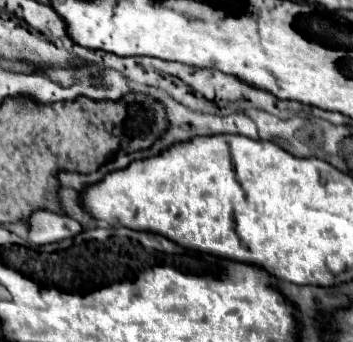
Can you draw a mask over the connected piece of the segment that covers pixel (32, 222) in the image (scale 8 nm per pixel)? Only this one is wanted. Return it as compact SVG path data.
M36 209L28 217L28 239L36 245L46 245L62 239L70 239L82 231L82 225L60 213L52 213L48 209Z

